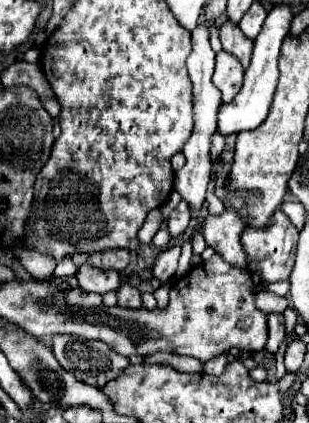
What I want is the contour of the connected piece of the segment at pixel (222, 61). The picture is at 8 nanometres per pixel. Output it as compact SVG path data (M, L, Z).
M224 50L216 52L216 70L214 70L212 82L222 92L224 102L234 100L234 96L242 88L242 78L244 78L244 68L238 62L238 58Z

